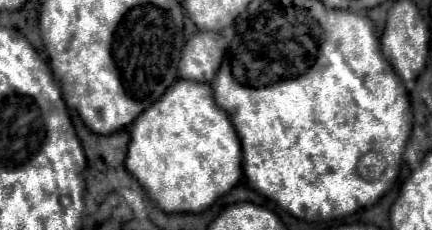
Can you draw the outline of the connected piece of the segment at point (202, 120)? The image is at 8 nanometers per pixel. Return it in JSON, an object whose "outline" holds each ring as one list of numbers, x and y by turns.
{"outline":[[177,79,131,125,125,169,165,213,201,213,241,177,241,145,231,119,213,99,211,85]]}

